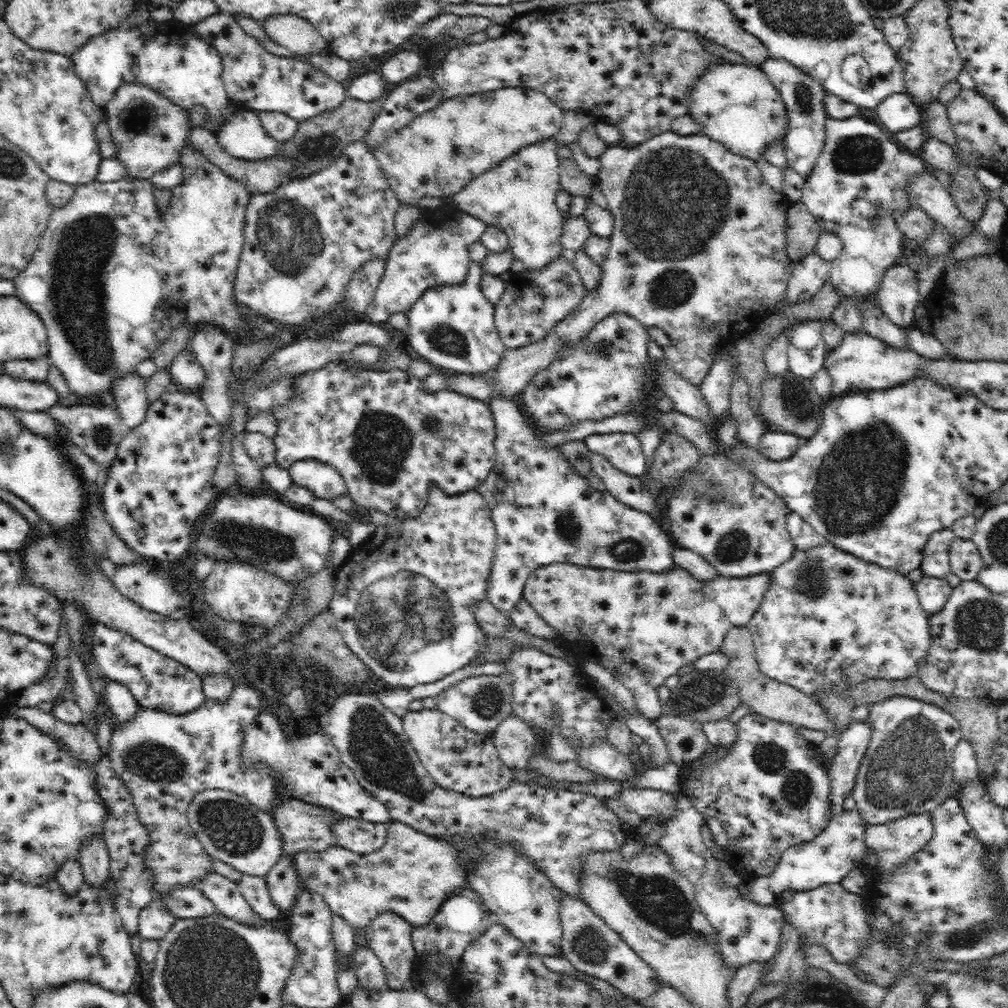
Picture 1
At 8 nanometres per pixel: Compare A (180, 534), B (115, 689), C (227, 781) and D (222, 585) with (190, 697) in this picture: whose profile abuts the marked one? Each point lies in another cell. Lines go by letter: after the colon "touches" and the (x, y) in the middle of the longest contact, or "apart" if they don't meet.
A: apart
B: touches (125, 687)
C: touches (173, 713)
D: apart

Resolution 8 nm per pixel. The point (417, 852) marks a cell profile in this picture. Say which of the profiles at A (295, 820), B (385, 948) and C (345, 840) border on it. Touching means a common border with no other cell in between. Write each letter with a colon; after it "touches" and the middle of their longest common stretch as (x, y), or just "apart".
A: touches (314, 849)
B: touches (393, 913)
C: touches (366, 853)

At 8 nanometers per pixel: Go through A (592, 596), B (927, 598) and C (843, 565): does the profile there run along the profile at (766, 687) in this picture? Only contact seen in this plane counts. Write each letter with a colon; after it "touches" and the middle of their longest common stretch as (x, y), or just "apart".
A: touches (727, 633)
B: apart
C: touches (771, 677)

